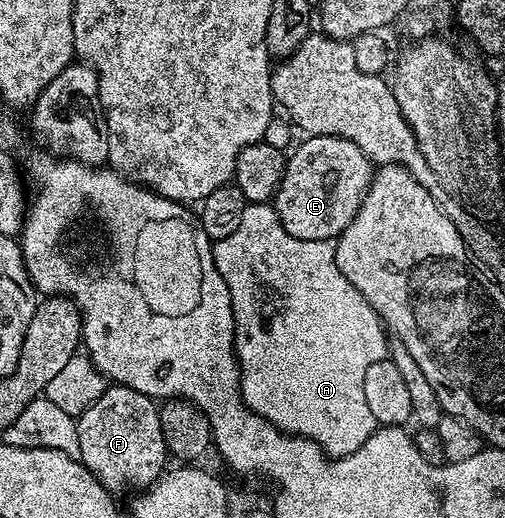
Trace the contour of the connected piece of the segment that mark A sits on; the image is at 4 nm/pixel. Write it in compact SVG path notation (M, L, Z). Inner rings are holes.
M271 202L248 203L242 209L242 221L230 233L230 237L215 240L212 245L214 265L218 265L218 273L222 273L222 281L226 281L226 289L230 289L230 301L234 309L234 325L236 326L236 360L240 363L240 392L244 403L256 415L270 421L279 431L287 431L293 437L314 441L334 459L354 453L362 449L362 445L377 429L374 413L370 413L370 405L366 405L366 369L374 365L374 361L389 358L389 336L386 328L377 317L375 309L342 277L342 269L338 269L336 260L336 244L333 240L302 241L298 237L290 237L286 229L282 229L282 221L278 221L278 213Z

